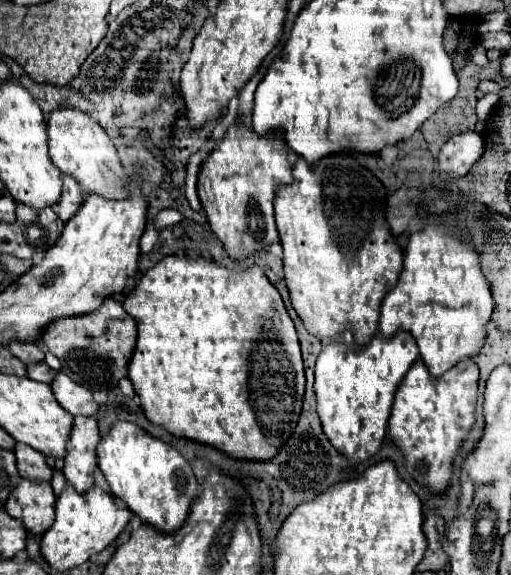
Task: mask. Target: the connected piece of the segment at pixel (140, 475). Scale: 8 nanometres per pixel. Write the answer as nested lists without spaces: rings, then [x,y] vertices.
[[[119,420],[99,440],[97,464],[111,492],[123,500],[131,512],[139,514],[143,522],[163,532],[173,532],[183,526],[191,502],[199,494],[197,478],[187,460],[171,444],[145,434],[137,424],[127,420]]]

